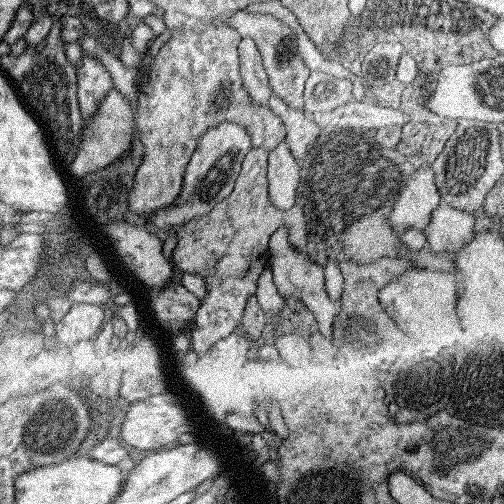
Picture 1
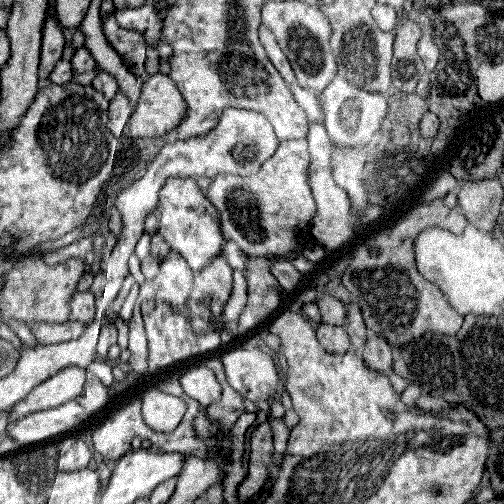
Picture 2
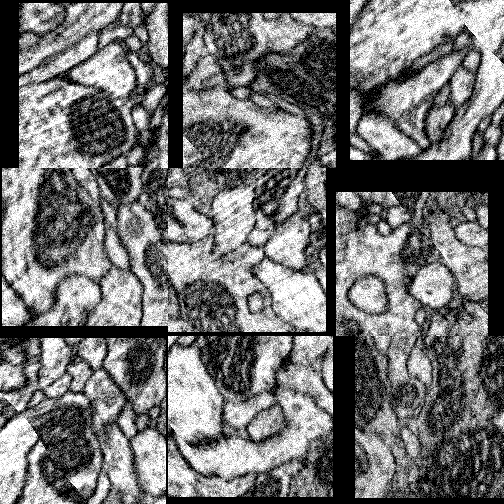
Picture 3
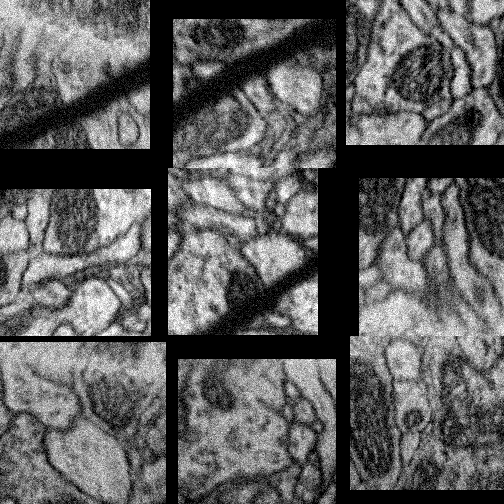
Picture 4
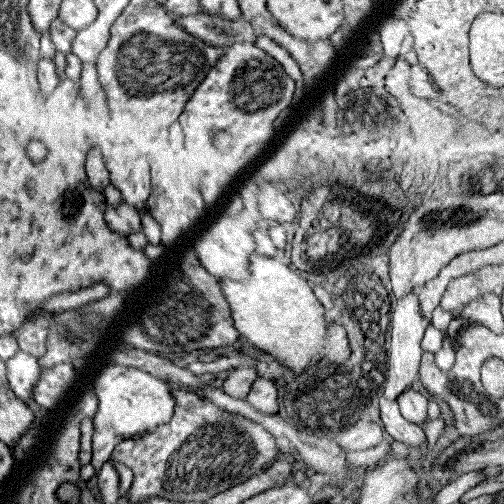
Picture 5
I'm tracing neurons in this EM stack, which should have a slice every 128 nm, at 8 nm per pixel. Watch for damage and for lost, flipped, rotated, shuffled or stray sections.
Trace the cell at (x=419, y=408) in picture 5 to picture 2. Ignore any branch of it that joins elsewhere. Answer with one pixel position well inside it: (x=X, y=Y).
(x=332, y=310)

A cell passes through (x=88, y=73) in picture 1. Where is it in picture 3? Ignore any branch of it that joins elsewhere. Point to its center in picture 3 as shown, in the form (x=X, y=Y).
(x=116, y=447)

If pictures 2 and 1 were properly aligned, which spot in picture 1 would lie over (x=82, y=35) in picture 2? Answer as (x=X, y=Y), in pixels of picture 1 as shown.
(x=62, y=1)

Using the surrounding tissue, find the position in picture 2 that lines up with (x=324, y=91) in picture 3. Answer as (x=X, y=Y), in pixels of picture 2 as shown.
(x=492, y=399)

